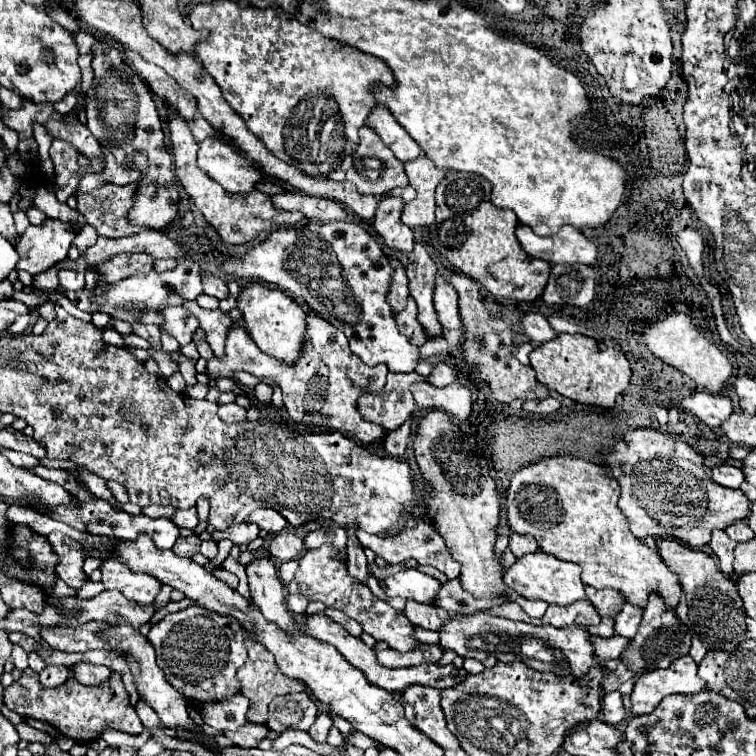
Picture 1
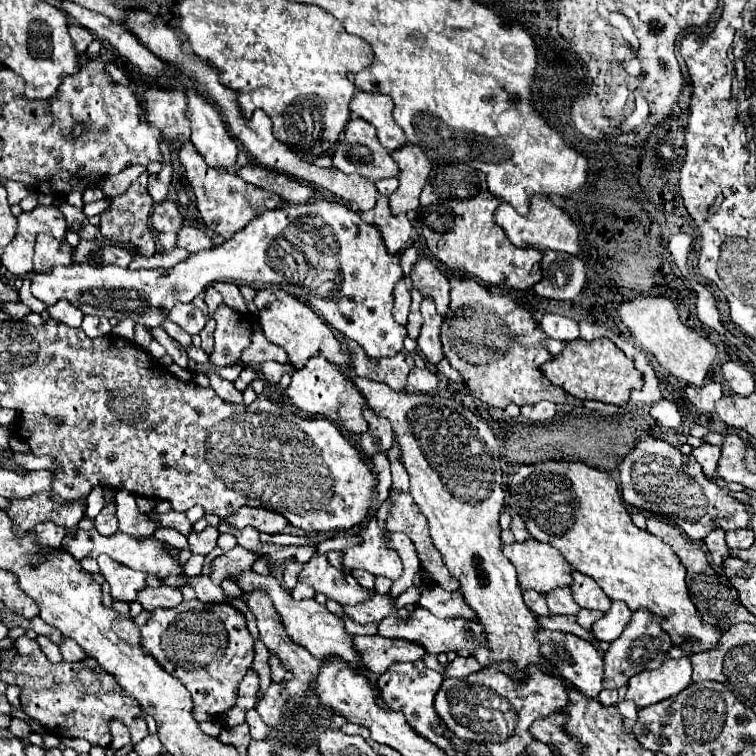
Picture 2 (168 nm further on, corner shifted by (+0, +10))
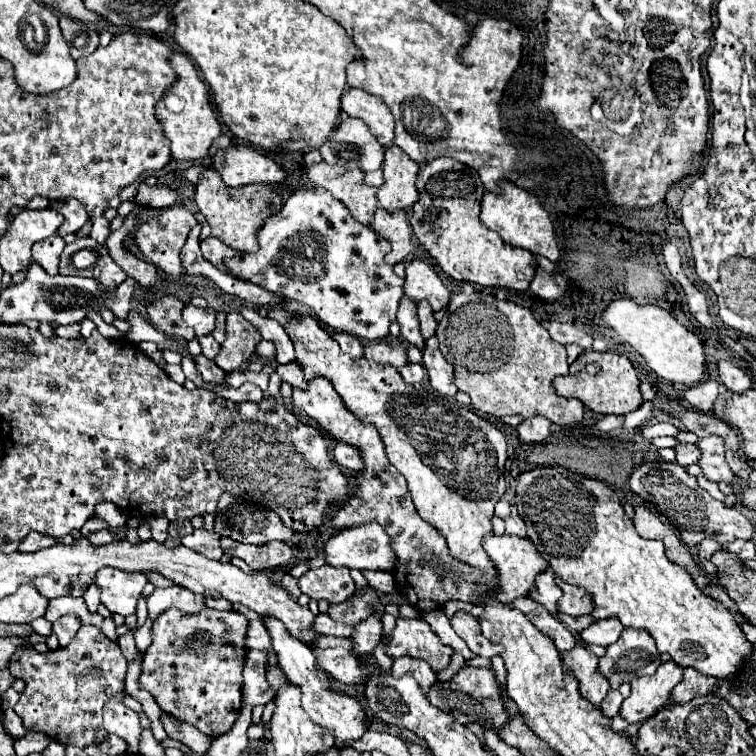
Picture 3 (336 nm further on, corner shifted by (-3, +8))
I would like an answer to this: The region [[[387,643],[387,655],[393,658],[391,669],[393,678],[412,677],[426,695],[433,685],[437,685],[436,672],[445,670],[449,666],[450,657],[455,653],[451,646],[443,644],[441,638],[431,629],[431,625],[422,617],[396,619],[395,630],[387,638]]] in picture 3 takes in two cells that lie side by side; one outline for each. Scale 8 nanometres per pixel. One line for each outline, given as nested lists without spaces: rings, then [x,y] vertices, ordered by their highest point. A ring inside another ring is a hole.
[[[422,617],[396,619],[395,630],[387,638],[387,643],[389,657],[410,657],[428,662],[435,673],[445,670],[449,666],[450,657],[455,653],[451,646],[443,644]]]
[[[410,657],[394,658],[392,663],[391,675],[393,678],[410,676],[417,681],[417,685],[423,694],[429,692],[433,685],[437,685],[437,674],[428,666],[428,662],[417,661]]]

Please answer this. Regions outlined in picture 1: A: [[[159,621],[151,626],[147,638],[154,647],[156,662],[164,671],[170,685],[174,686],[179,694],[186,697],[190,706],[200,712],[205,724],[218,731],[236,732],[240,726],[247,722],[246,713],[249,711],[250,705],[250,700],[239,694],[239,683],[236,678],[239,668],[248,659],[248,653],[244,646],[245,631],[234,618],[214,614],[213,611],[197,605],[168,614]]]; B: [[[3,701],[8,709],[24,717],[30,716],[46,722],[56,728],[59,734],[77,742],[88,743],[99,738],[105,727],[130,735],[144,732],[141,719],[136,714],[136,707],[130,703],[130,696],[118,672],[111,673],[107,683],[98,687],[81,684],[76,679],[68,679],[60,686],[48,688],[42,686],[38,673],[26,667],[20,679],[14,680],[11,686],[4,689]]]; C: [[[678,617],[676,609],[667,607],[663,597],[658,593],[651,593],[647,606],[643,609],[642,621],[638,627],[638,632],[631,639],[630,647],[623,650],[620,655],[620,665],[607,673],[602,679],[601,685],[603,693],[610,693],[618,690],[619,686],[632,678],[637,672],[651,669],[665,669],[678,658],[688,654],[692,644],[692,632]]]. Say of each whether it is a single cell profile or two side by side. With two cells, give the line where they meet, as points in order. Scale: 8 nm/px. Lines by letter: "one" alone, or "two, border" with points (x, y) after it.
A: two, border (238, 693), (226, 696), (221, 700), (199, 703), (195, 707)
B: one
C: one

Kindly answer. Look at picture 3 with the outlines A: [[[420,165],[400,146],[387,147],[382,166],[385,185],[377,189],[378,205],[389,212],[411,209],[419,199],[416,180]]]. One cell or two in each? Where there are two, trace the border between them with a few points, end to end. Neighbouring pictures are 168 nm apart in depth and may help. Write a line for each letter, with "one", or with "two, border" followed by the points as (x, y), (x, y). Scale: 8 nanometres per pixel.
A: one

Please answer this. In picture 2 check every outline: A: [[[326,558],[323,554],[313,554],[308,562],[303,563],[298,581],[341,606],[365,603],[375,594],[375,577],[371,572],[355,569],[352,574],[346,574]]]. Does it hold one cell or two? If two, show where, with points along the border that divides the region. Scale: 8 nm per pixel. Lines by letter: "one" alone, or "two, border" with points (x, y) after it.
A: two, border (350, 575), (361, 585), (371, 594)

